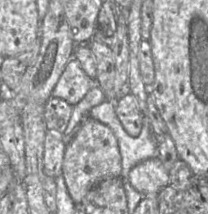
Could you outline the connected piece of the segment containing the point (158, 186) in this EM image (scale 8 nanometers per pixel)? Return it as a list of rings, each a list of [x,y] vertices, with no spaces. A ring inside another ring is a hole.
[[[153,157],[142,161],[135,165],[128,174],[128,181],[130,185],[144,197],[148,195],[158,195],[159,192],[166,186],[169,186],[169,174],[165,165],[159,157]]]

